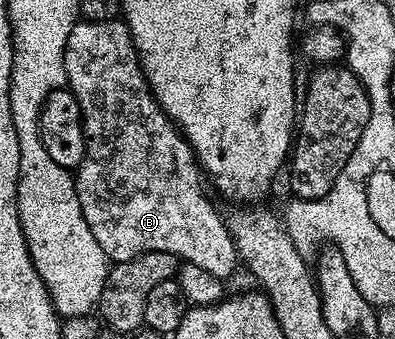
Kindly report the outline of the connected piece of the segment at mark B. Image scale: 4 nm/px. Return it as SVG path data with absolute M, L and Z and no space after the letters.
M122 18L76 22L67 38L63 64L67 87L77 97L77 105L81 109L87 146L85 157L73 175L77 201L81 201L81 213L89 229L93 229L93 237L97 237L97 245L105 249L108 260L116 264L154 251L173 253L176 260L201 265L201 269L213 273L213 277L230 280L241 260L226 218L221 211L219 215L218 209L203 192L205 179L187 138L161 109L151 92L126 22Z

